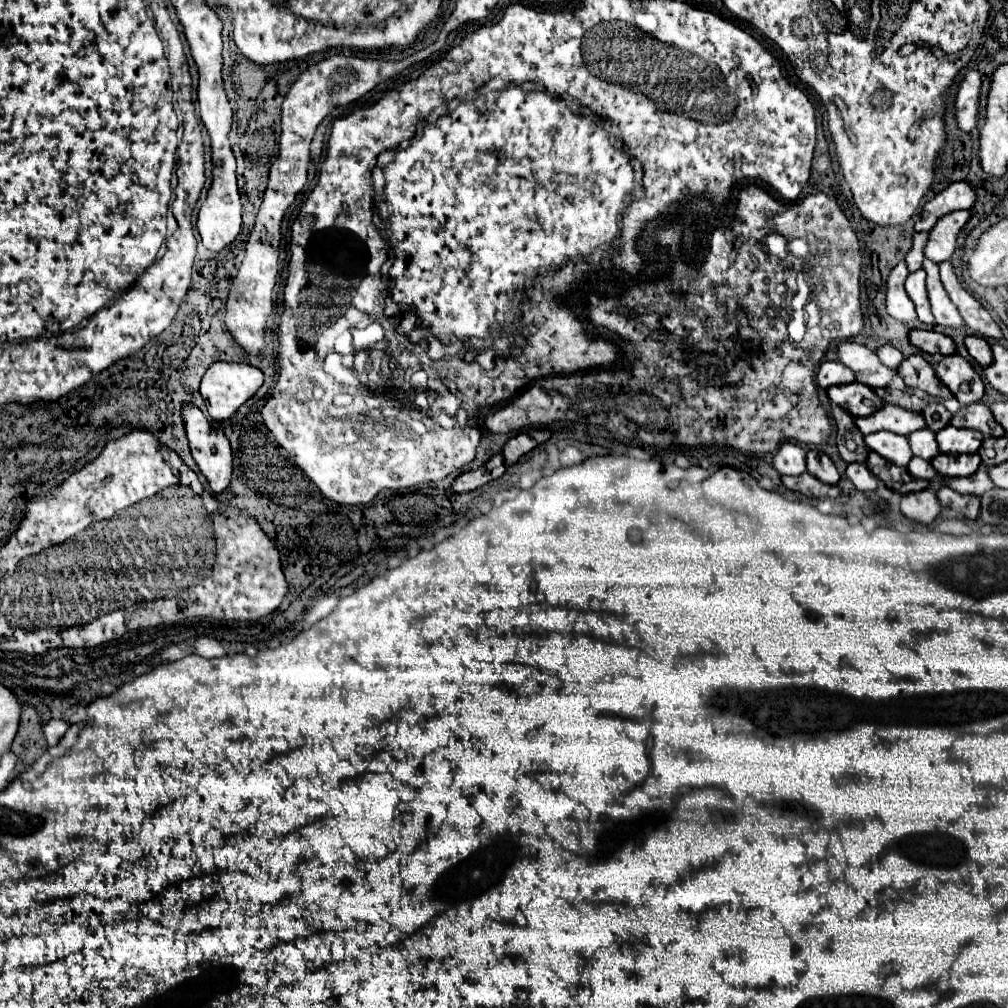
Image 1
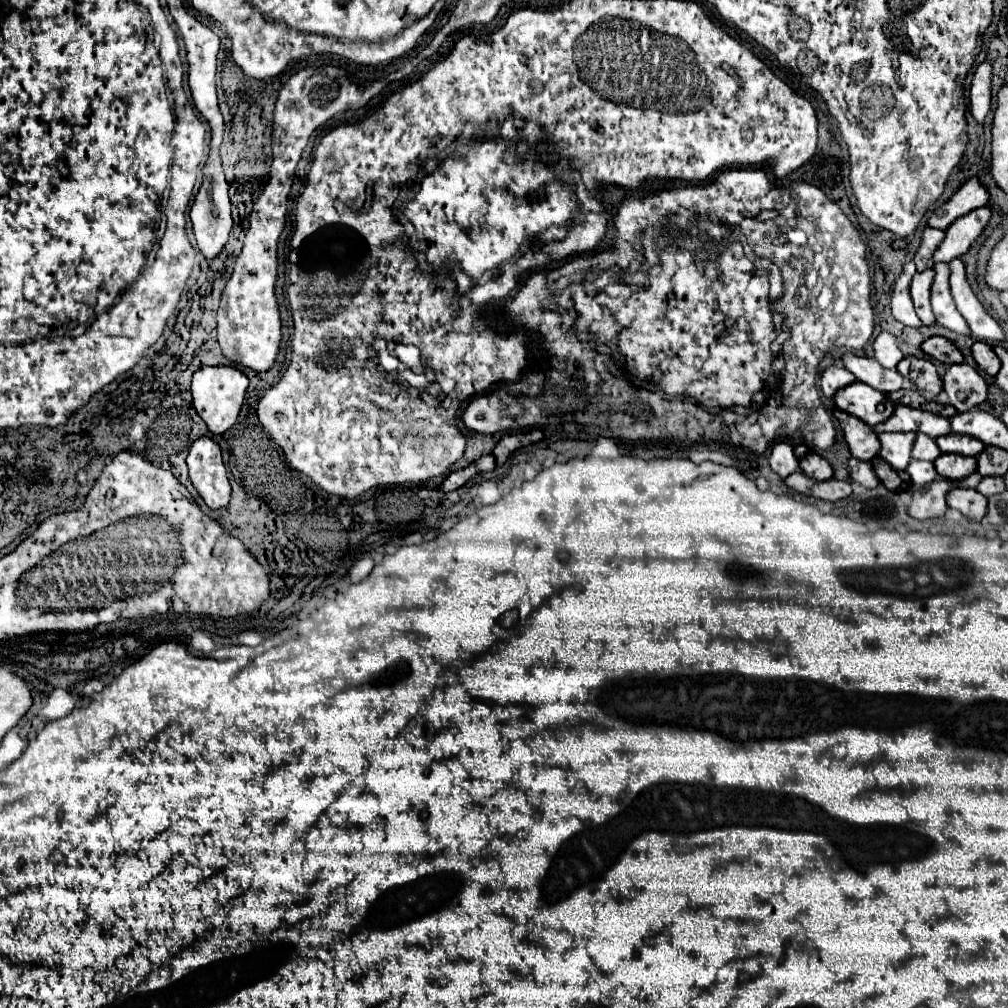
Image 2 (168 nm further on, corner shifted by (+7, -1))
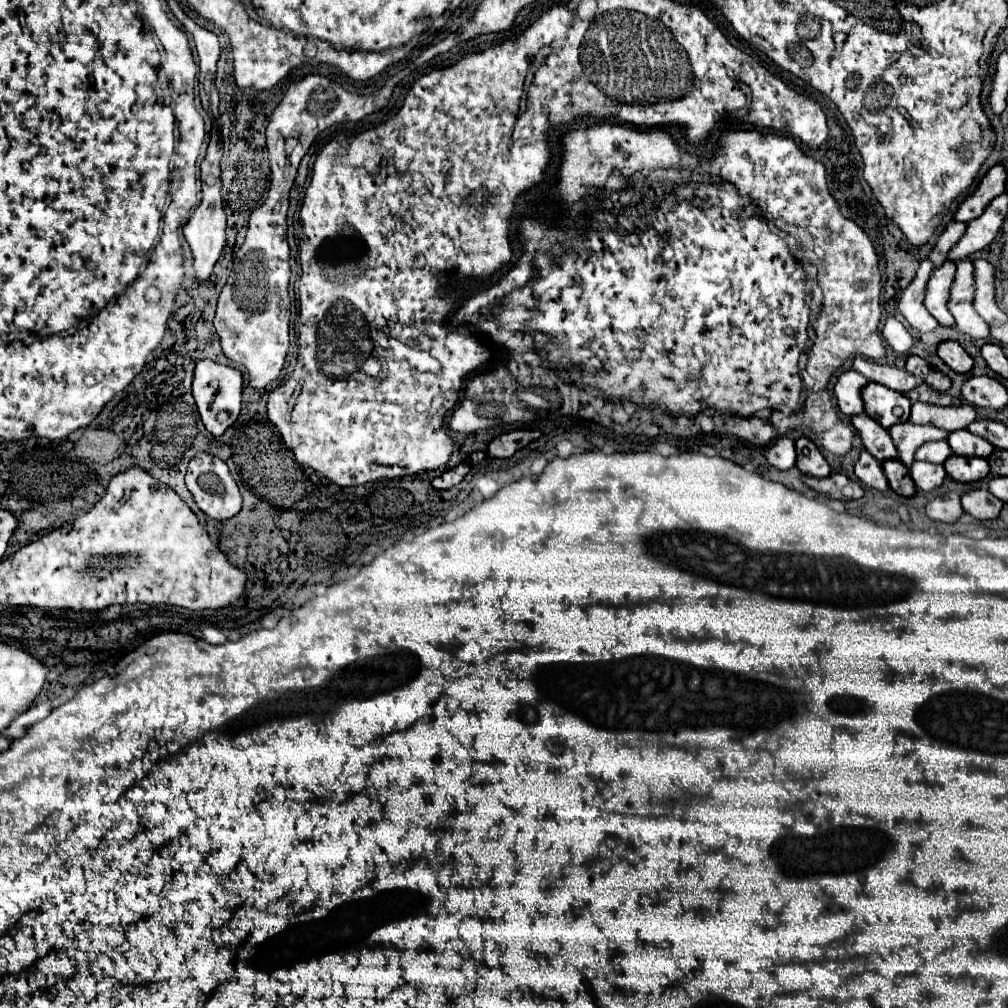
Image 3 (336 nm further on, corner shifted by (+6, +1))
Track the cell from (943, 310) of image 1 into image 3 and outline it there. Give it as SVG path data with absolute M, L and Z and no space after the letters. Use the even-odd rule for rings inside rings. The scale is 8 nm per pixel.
M957 261L955 271L955 285L951 285L951 295L947 301L947 307L951 315L955 317L955 327L973 337L973 339L987 339L989 327L987 323L975 315L975 309L971 305L973 301L973 265L971 261Z

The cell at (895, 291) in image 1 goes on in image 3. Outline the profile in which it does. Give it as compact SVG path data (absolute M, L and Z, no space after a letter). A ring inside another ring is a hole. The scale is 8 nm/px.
M929 259L919 263L915 279L909 283L909 287L901 293L901 299L897 301L897 307L901 315L907 319L907 323L917 329L919 333L933 331L939 323L933 319L933 315L923 307L923 295L925 295L925 283L929 279L929 273L933 271L933 263Z

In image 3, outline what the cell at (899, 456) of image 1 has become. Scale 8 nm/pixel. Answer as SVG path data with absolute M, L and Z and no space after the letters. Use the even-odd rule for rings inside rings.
M899 423L887 429L895 447L897 447L897 457L903 461L905 467L909 467L913 463L913 455L915 451L931 441L931 439L945 439L949 433L941 431L937 427L931 425L913 425L913 423Z

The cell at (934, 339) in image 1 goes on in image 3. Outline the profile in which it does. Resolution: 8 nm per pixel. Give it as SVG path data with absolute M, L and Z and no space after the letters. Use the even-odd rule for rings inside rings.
M943 341L937 347L937 355L955 371L955 373L967 373L973 367L973 359L965 353L965 349L957 341Z

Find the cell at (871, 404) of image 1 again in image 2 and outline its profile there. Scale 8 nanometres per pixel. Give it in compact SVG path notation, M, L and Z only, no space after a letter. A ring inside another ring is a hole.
M854 381L852 385L838 391L834 403L838 409L848 411L858 419L866 421L870 427L884 423L894 413L896 407L886 393L874 391L870 385L860 381Z

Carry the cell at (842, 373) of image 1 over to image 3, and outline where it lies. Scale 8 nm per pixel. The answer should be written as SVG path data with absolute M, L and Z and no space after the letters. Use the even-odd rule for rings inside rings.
M855 369L843 371L837 377L833 393L835 393L837 407L843 415L851 417L851 415L863 413L863 401L861 401L861 395L859 395L863 385L867 385L867 379L861 373L857 373Z

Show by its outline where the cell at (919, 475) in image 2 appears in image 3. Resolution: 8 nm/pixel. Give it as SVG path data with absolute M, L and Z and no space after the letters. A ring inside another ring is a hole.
M913 461L909 471L911 471L911 479L915 481L917 489L921 489L921 491L931 491L931 489L939 487L943 483L943 479L947 477L943 465L935 465L935 463L927 463L927 461Z

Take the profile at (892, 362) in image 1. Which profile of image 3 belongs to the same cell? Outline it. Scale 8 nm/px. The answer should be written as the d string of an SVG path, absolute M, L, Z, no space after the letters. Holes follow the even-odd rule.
M895 317L887 319L887 323L885 323L885 327L883 327L881 333L883 333L885 343L891 347L891 351L895 351L899 355L907 353L911 349L911 345L913 345L911 333Z

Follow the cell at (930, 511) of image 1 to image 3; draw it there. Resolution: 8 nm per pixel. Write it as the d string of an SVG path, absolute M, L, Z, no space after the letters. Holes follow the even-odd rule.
M949 493L949 495L941 495L941 497L931 499L925 505L925 513L927 513L927 517L931 517L935 521L945 521L945 523L957 521L957 517L963 513L959 495L957 493Z

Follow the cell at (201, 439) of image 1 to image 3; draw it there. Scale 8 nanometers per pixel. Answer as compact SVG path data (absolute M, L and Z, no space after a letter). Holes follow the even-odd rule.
M197 453L197 455L189 461L189 469L187 469L187 475L185 475L185 483L187 483L187 489L191 491L191 495L195 497L197 507L199 507L207 517L211 517L211 519L223 521L223 519L233 517L233 515L241 509L241 493L239 493L239 487L237 487L237 483L233 481L233 477L231 477L229 467L225 465L225 461L221 461L221 459L215 457L215 455Z

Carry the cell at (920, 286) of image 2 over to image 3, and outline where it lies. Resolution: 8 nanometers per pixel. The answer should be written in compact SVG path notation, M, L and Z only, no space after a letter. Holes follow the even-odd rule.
M945 261L941 267L937 267L929 281L927 281L927 291L925 291L925 307L931 311L931 315L939 321L939 325L955 325L951 313L947 311L947 297L949 297L949 287L953 283L955 275L955 263Z

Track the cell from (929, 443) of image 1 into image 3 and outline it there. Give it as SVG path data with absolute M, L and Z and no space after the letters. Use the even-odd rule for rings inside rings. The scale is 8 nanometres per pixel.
M927 441L925 445L921 445L915 453L917 461L929 461L929 463L943 463L949 455L951 455L951 447L947 441Z

